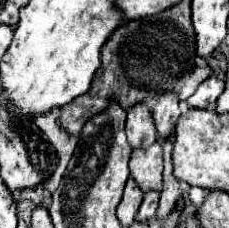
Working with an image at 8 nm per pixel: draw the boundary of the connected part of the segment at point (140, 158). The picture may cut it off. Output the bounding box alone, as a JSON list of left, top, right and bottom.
[130,142,162,192]

